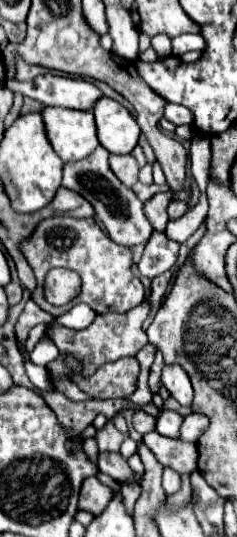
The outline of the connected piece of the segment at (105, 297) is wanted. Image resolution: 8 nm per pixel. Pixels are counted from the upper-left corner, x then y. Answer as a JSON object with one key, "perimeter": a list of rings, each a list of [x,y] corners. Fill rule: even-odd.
{"perimeter":[[[55,216],[43,220],[37,230],[31,234],[27,242],[21,244],[21,252],[29,260],[35,278],[37,278],[37,288],[33,290],[33,300],[37,302],[39,308],[49,312],[51,316],[59,316],[67,310],[71,310],[75,304],[89,304],[97,314],[107,314],[107,312],[127,312],[133,306],[141,304],[145,298],[145,290],[141,280],[131,272],[131,252],[129,248],[123,248],[109,240],[109,236],[101,230],[101,226],[91,218],[69,218],[69,216]],[[51,268],[69,268],[75,270],[81,276],[81,294],[75,296],[69,304],[65,306],[53,306],[45,302],[43,296],[43,282],[45,276]]]}

